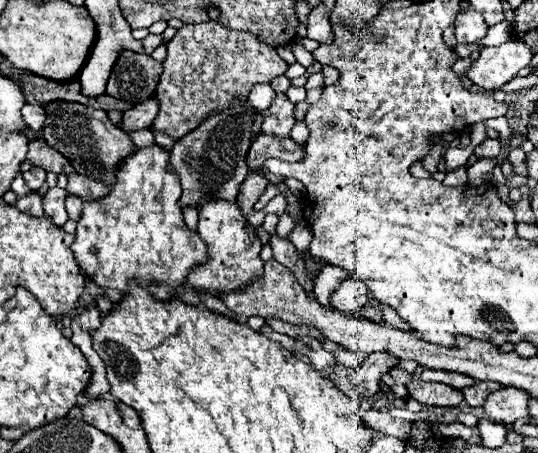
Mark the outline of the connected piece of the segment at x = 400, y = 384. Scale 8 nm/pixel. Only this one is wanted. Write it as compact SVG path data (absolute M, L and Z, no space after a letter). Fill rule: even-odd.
M392 368L388 370L384 376L382 376L382 382L390 388L390 392L394 392L398 398L404 398L408 396L406 392L406 382L410 382L412 376L406 374L404 370L398 370L398 368Z

